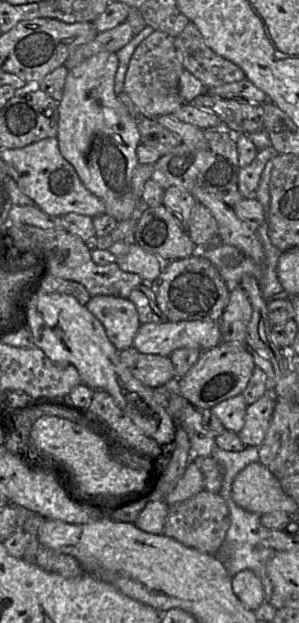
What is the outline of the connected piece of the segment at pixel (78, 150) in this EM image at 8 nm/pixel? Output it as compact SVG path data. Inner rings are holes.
M100 52L69 70L58 106L57 140L61 155L74 167L85 187L105 205L105 212L117 222L140 216L142 201L133 185L133 173L139 165L136 148L140 133L126 106L114 90L118 56L114 52Z

